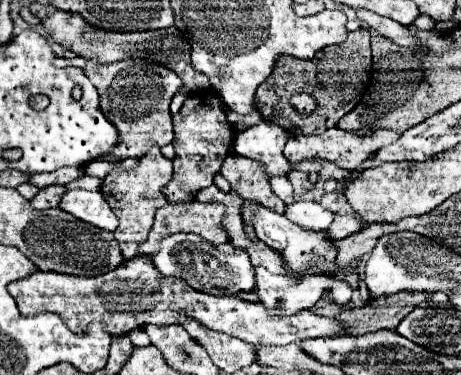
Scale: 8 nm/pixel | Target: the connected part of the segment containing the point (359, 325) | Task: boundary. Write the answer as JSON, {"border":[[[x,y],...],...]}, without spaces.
{"border":[[[396,293],[390,297],[376,297],[368,301],[366,307],[348,309],[336,319],[344,325],[340,335],[366,335],[380,329],[396,329],[398,323],[420,303],[424,303],[430,293]]]}

